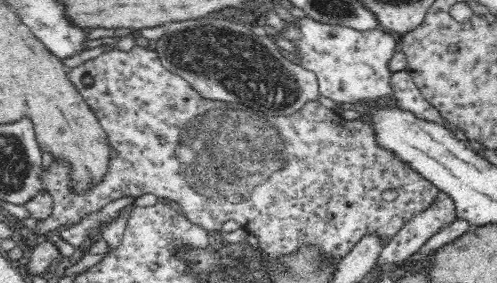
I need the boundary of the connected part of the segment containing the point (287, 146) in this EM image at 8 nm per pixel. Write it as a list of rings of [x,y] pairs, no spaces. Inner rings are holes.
[[[134,46],[130,51],[121,51],[118,49],[108,50],[99,56],[87,60],[80,67],[69,70],[69,79],[73,85],[79,89],[84,101],[94,111],[100,124],[109,138],[109,145],[114,151],[112,161],[110,161],[110,169],[106,177],[102,179],[102,183],[94,185],[90,189],[90,193],[84,193],[82,196],[74,195],[69,192],[70,182],[67,177],[66,165],[62,165],[61,161],[53,161],[50,171],[46,173],[44,170],[44,190],[48,191],[53,198],[53,211],[48,219],[37,221],[35,231],[38,234],[46,235],[50,231],[56,230],[58,227],[75,224],[82,220],[86,215],[98,212],[108,203],[114,202],[124,197],[140,197],[145,193],[152,193],[159,200],[172,200],[186,213],[186,216],[193,224],[201,225],[214,236],[221,232],[222,225],[228,220],[245,226],[249,233],[256,236],[259,241],[259,247],[266,255],[271,258],[280,254],[290,253],[295,247],[302,242],[310,242],[316,244],[324,250],[328,258],[342,258],[358,243],[358,240],[367,233],[380,234],[384,244],[389,242],[389,239],[399,230],[399,227],[411,218],[411,215],[418,211],[426,211],[430,209],[433,197],[436,195],[438,188],[430,181],[426,180],[420,172],[417,172],[410,166],[406,160],[402,160],[396,152],[384,148],[379,142],[378,135],[374,132],[372,126],[359,120],[346,120],[337,115],[332,109],[327,109],[318,101],[304,105],[297,113],[290,116],[267,116],[254,109],[249,109],[246,105],[226,103],[222,101],[214,101],[205,99],[198,94],[198,91],[191,86],[188,81],[185,81],[177,74],[171,73],[162,66],[161,59],[154,50],[148,50],[141,46]],[[84,77],[90,77],[92,83],[86,85]]]

